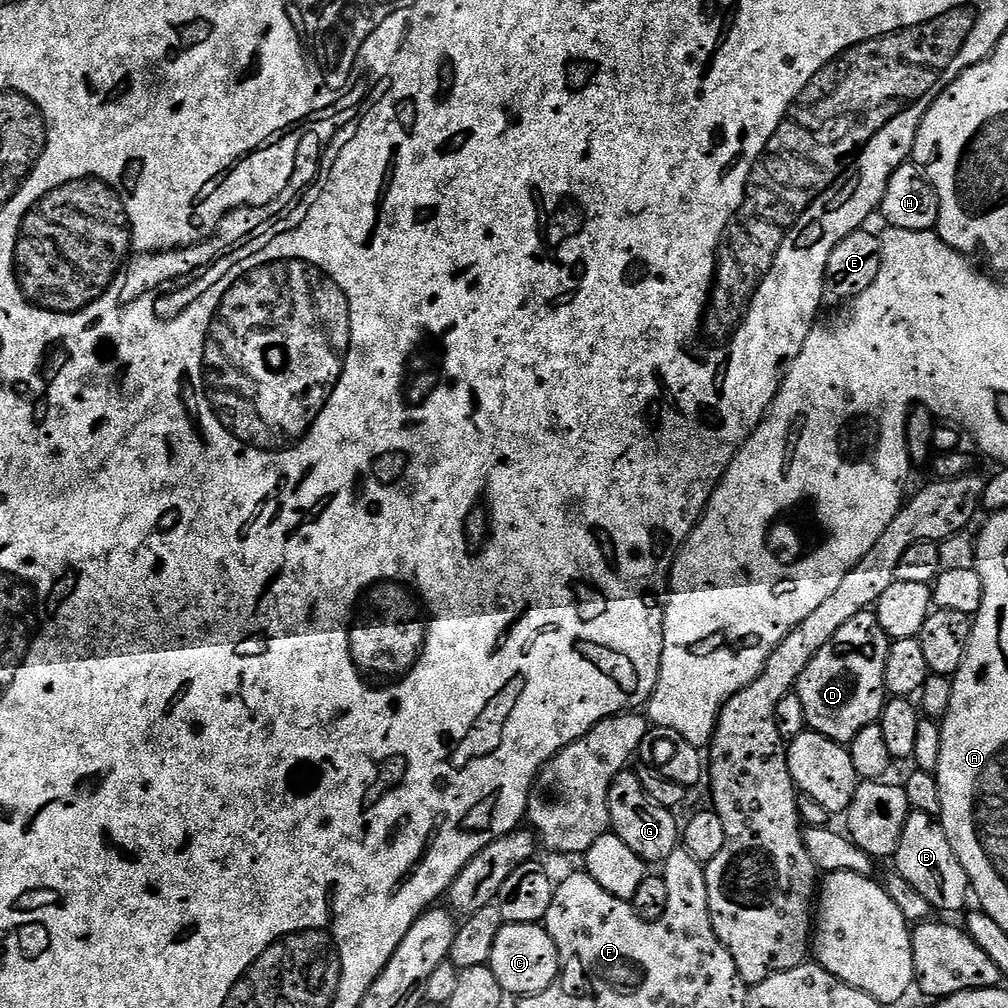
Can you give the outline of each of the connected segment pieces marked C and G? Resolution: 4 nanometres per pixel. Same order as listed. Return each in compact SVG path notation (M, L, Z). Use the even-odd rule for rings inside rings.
M506 924L498 930L494 950L490 950L488 967L494 970L498 986L509 997L537 996L542 994L556 981L560 973L560 955L554 938L550 938L548 929L539 924Z
M625 770L614 778L608 795L608 809L611 831L622 838L622 842L626 842L626 846L630 846L630 850L634 850L634 854L638 854L645 865L663 865L681 843L682 828L679 823L676 825L677 813L671 808L658 806L658 802L654 802L650 794L646 794L635 771Z

